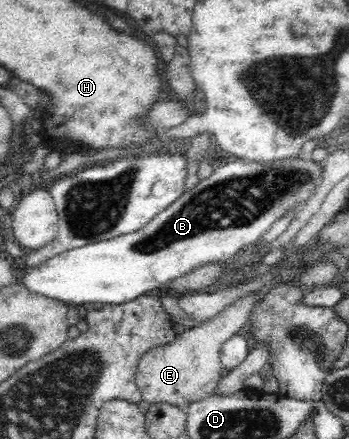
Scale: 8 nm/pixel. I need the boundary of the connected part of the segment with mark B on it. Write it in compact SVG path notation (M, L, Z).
M309 156L272 163L250 163L248 160L232 157L218 159L216 168L208 177L199 180L192 189L182 193L176 202L158 212L137 232L59 253L48 261L34 265L34 269L26 269L22 275L22 283L27 291L60 299L81 309L83 303L120 305L147 294L152 289L162 289L176 277L182 277L200 265L220 264L242 254L250 255L253 243L256 243L263 233L266 233L266 229L272 223L276 223L288 208L296 205L302 207L309 201L323 179L322 164Z

